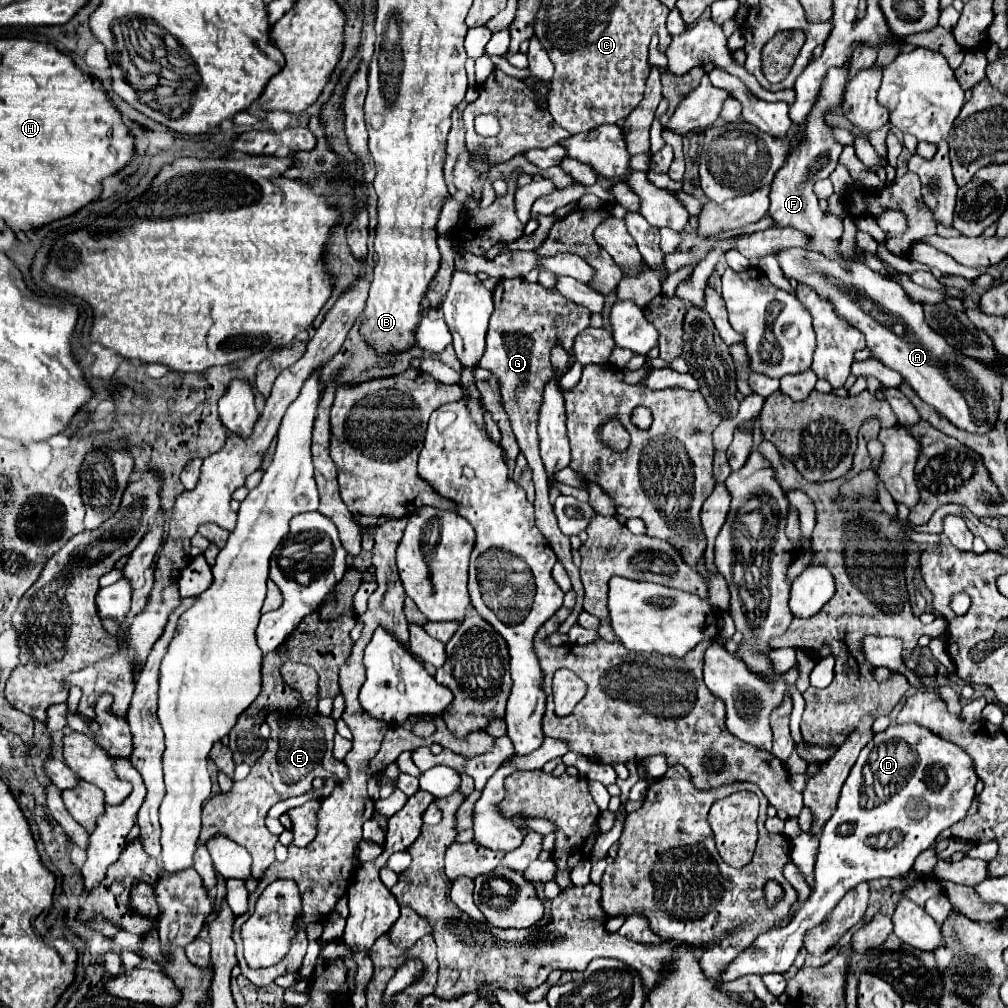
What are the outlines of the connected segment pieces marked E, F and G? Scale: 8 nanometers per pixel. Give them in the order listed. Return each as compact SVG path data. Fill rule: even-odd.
M284 662L280 666L280 674L288 686L300 692L302 704L298 712L304 712L304 714L294 714L294 718L300 718L296 726L288 722L268 722L272 728L272 734L266 742L266 752L260 756L260 760L256 760L256 764L252 766L252 772L244 780L234 782L228 794L218 794L210 798L202 810L200 842L206 844L212 836L222 834L234 840L236 844L244 846L252 856L252 876L258 880L260 876L264 876L266 868L276 860L274 846L278 842L278 836L270 834L268 828L264 826L264 818L268 810L280 800L308 792L312 788L314 778L324 778L324 780L334 778L342 782L348 776L346 764L332 756L334 734L336 734L334 720L316 714L316 702L318 702L316 670L306 664ZM306 710L312 710L312 712L306 712Z
M850 60L848 64L840 68L830 68L826 72L826 78L820 86L820 94L816 98L816 104L812 106L806 124L802 128L802 140L790 150L790 156L786 158L784 166L776 172L772 180L772 192L770 192L770 216L774 220L776 228L786 228L792 226L800 232L804 232L812 244L808 250L820 252L824 256L832 256L832 260L842 260L838 252L838 242L842 236L842 216L832 216L824 214L818 206L818 198L814 194L814 184L816 180L828 178L830 172L838 166L838 156L842 152L842 144L834 136L834 128L824 120L828 112L836 112L844 100L844 88L848 82L848 70L850 70Z
M512 278L506 282L500 281L494 290L494 312L490 318L488 334L486 334L486 352L480 360L480 366L490 370L500 380L500 402L508 414L510 426L514 430L516 442L520 446L520 452L526 456L532 474L534 474L534 486L536 486L536 526L546 536L550 548L556 552L560 564L568 572L572 580L572 588L578 594L576 606L572 614L564 620L560 626L564 632L568 632L576 622L578 614L582 612L582 600L584 600L584 586L580 582L578 568L572 562L570 556L570 540L564 536L558 528L554 508L548 500L548 478L544 472L544 464L540 460L540 448L538 448L538 432L536 432L536 420L540 412L540 400L544 392L544 384L552 378L552 362L550 362L550 350L556 340L568 348L568 354L572 354L574 338L590 326L590 312L588 308L580 308L578 304L572 304L572 300L564 300L560 292L546 290L538 282L532 284L524 278Z

